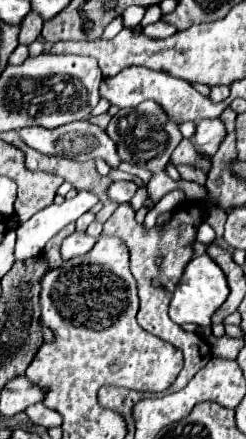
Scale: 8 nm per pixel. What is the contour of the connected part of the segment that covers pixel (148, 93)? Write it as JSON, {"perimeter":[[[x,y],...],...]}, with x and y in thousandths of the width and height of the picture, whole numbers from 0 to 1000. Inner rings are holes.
{"perimeter":[[[561,150],[512,155],[512,159],[496,159],[496,169],[472,169],[463,178],[423,178],[407,219],[439,223],[455,237],[472,237],[488,246],[561,241],[585,228],[626,228],[675,251],[675,260],[691,260],[691,269],[707,269],[707,278],[764,278],[764,273],[813,278],[821,269],[870,269],[870,264],[886,269],[911,255],[911,241],[927,241],[927,228],[870,237],[854,223],[829,223],[780,191],[740,187],[732,178],[707,178],[675,164],[561,155]]]}

